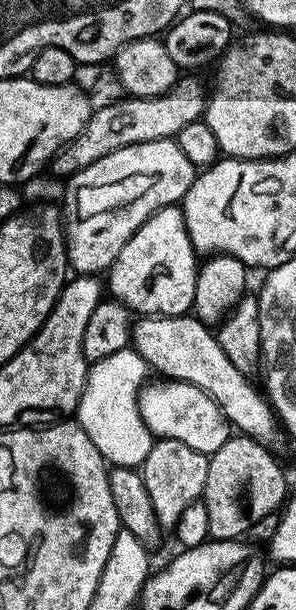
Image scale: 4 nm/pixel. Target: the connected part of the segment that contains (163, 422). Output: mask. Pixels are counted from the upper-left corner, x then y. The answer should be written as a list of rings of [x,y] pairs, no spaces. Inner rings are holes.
[[[162,379],[161,384],[146,383],[137,397],[139,414],[154,437],[178,439],[195,451],[212,454],[227,442],[231,425],[223,410],[199,386],[191,386],[182,380]]]

